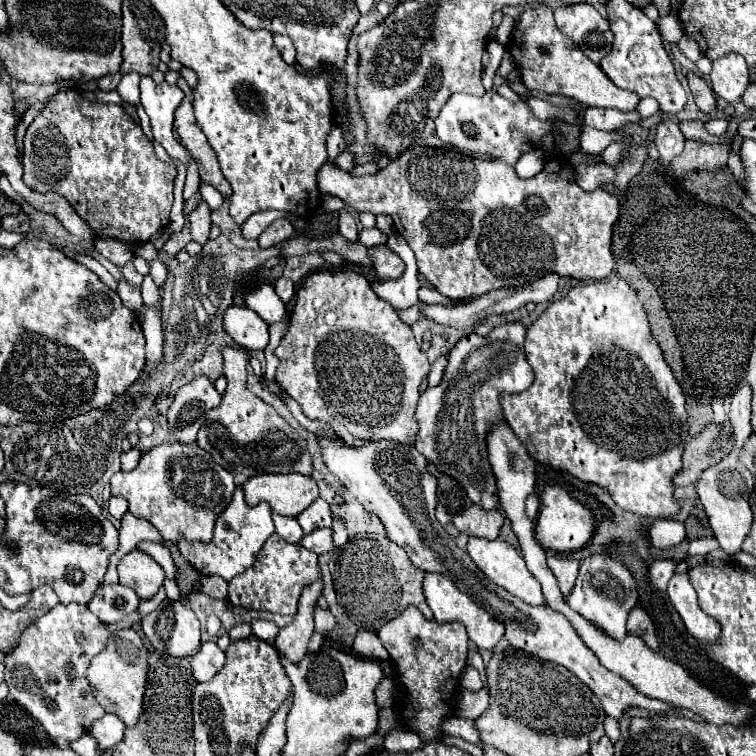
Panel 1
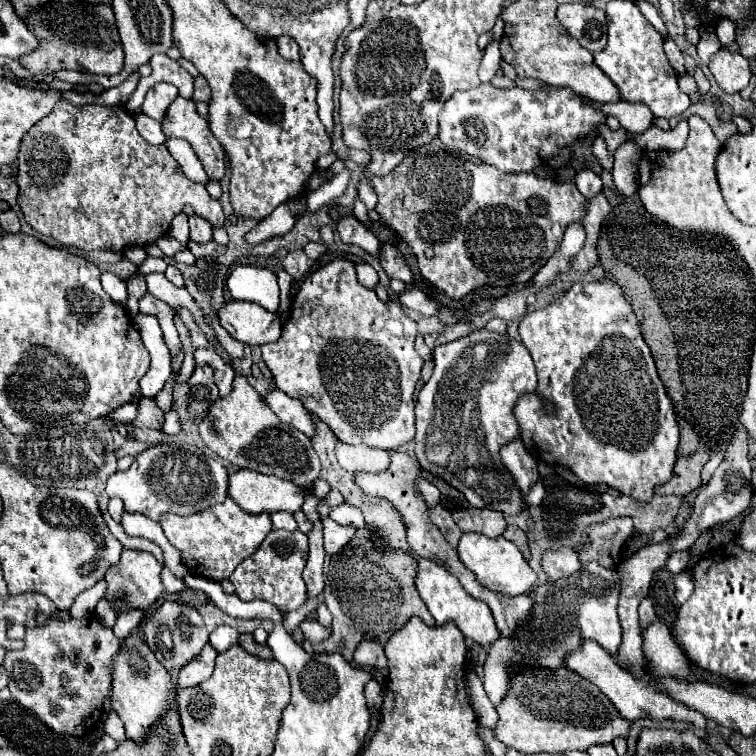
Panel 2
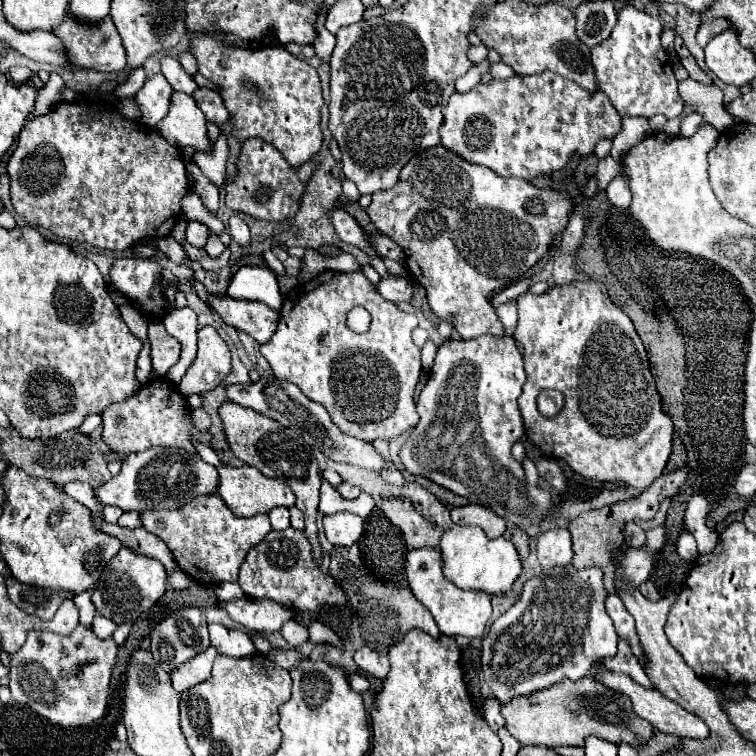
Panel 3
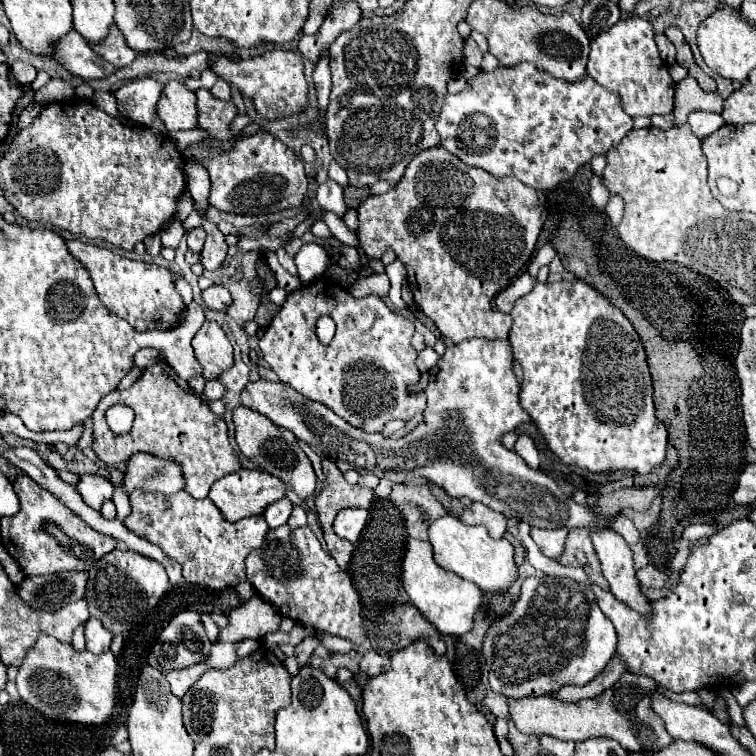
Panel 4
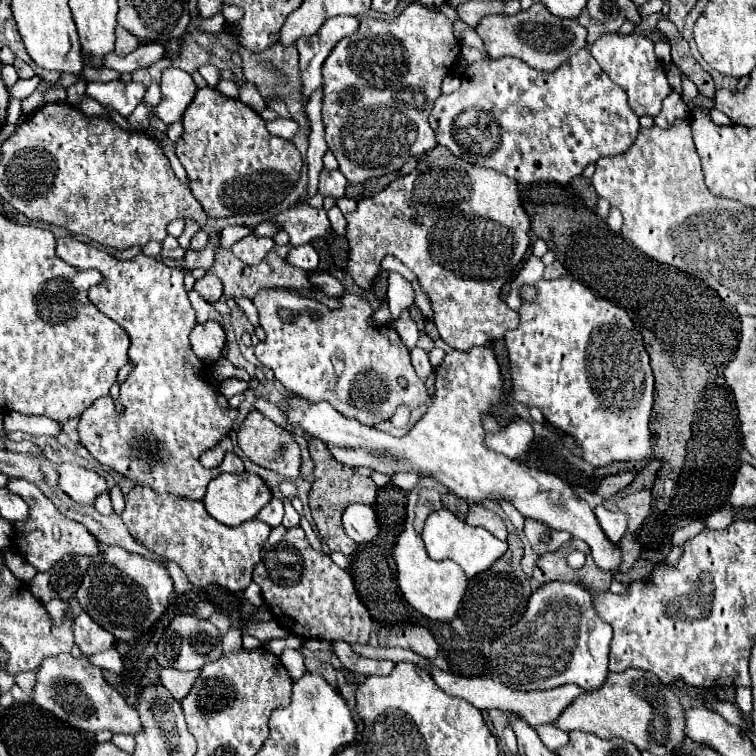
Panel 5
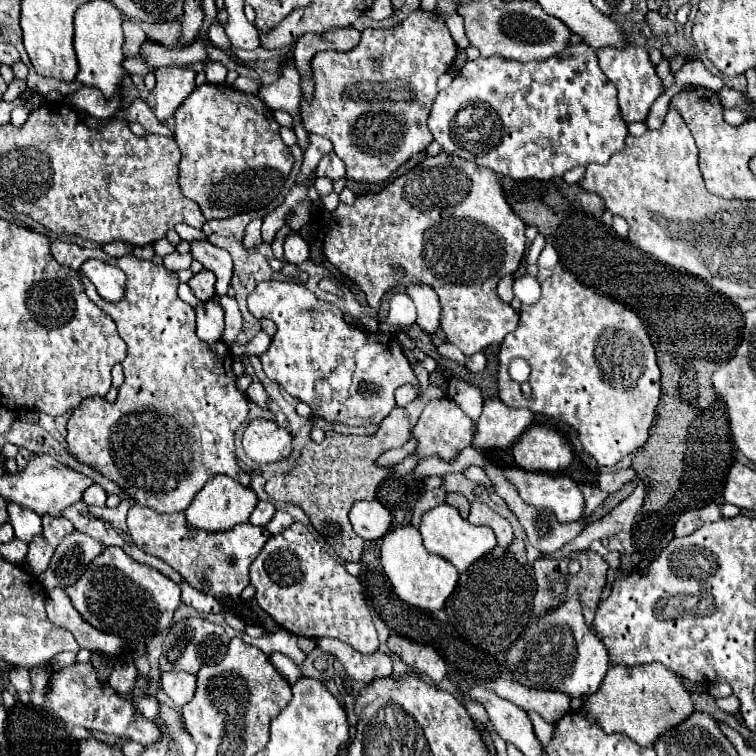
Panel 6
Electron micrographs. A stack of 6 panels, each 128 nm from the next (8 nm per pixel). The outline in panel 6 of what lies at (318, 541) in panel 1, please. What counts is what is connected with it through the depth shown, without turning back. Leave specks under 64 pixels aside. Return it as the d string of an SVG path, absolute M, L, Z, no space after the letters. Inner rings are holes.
M364 500L352 506L350 522L358 536L362 536L364 540L376 540L376 538L382 538L390 528L392 516L378 500L372 500L372 502Z

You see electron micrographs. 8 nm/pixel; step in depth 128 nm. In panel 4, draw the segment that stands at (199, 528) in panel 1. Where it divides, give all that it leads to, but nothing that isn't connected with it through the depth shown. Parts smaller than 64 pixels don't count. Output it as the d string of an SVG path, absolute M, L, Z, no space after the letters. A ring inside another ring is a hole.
M136 454L126 464L124 486L128 494L134 488L144 488L146 492L164 492L168 496L184 488L184 478L178 464L160 460L152 454ZM80 474L80 480L78 480L78 484L74 488L80 492L82 500L90 508L96 508L96 510L100 510L102 502L110 500L112 492L114 492L112 482L98 476L98 474Z

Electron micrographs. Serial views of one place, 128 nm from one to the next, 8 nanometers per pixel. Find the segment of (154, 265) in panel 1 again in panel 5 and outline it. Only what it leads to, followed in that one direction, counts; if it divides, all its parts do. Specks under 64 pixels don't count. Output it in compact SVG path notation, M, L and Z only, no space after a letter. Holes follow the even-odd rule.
M204 322L196 324L196 328L190 334L190 344L196 352L206 362L216 362L220 358L220 350L226 342L226 334L218 322Z

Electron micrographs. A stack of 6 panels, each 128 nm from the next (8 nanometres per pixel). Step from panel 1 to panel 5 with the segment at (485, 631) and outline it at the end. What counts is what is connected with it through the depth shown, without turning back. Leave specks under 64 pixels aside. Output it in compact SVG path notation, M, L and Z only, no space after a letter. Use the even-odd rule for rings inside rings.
M409 492L407 498L407 518L404 532L398 536L396 546L392 550L392 558L396 562L396 574L398 574L398 588L402 590L408 604L414 606L420 614L424 614L430 620L438 620L438 622L448 624L460 608L460 602L464 598L464 590L468 586L468 580L466 580L464 572L452 560L436 562L426 554L424 542L422 542L420 534L416 534L413 527L418 492Z

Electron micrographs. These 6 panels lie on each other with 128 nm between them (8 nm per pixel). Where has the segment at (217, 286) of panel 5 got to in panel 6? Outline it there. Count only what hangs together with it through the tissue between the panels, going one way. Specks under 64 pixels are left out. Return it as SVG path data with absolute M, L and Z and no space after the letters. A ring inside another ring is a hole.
M202 270L198 274L194 274L190 280L188 280L188 286L192 288L194 296L202 302L210 300L214 296L214 282L216 282L216 276L208 270Z

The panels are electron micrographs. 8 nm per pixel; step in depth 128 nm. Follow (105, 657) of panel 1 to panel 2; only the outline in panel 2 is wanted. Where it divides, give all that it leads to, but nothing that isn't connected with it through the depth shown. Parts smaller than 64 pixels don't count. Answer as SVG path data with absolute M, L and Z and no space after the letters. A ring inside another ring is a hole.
M128 636L122 644L122 652L114 658L112 670L112 710L120 716L126 728L126 736L134 742L144 742L148 730L156 726L172 708L176 698L176 682L158 664L154 652L138 636Z

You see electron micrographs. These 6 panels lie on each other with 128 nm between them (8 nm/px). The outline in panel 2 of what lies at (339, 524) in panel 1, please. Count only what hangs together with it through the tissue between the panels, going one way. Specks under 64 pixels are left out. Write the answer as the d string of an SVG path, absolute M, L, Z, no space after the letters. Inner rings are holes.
M340 504L340 506L332 506L330 514L332 520L336 520L338 524L356 524L356 528L366 528L364 522L364 514L360 508L352 506L352 504Z

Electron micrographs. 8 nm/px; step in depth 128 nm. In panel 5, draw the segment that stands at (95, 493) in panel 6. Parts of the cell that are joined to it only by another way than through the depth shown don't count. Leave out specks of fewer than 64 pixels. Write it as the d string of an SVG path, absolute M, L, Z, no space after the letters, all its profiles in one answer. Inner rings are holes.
M108 492L96 496L96 500L94 500L94 508L96 508L100 514L112 514L112 512L114 512L114 510L112 510L112 504L110 504L110 496L108 496Z

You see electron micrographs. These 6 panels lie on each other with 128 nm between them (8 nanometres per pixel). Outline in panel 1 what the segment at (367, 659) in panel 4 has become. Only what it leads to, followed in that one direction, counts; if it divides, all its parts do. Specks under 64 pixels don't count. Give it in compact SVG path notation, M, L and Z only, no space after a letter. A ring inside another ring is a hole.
M360 630L356 634L356 640L354 640L354 652L362 658L370 658L370 660L388 660L388 652L386 648L382 646L380 638L374 634L374 632L368 632L368 630Z

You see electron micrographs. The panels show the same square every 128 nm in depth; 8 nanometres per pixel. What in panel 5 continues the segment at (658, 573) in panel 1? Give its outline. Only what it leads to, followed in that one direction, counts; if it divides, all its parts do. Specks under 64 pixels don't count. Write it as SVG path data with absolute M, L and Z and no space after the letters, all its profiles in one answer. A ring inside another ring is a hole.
M726 506L726 508L716 510L716 512L708 518L706 528L716 528L716 530L722 530L722 528L726 528L732 520L734 520L734 512L732 512L732 508L730 508L730 506Z

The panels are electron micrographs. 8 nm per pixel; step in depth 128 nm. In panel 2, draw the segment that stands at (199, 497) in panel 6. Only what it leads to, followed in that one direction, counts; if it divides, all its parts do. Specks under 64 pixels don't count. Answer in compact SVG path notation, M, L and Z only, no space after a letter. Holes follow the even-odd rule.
M170 410L164 415L164 424L162 431L169 435L178 434L182 430L181 420L175 410ZM248 468L228 476L228 498L248 514L272 514L276 510L294 514L304 504L304 494L298 486Z

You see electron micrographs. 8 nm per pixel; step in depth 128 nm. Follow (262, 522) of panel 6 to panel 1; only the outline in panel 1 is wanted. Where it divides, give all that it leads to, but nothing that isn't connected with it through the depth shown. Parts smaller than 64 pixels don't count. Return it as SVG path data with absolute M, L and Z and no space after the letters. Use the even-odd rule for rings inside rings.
M272 514L272 520L274 520L274 526L276 526L276 534L282 536L284 540L292 542L292 544L298 544L304 536L300 524L296 518L284 518L280 514Z

